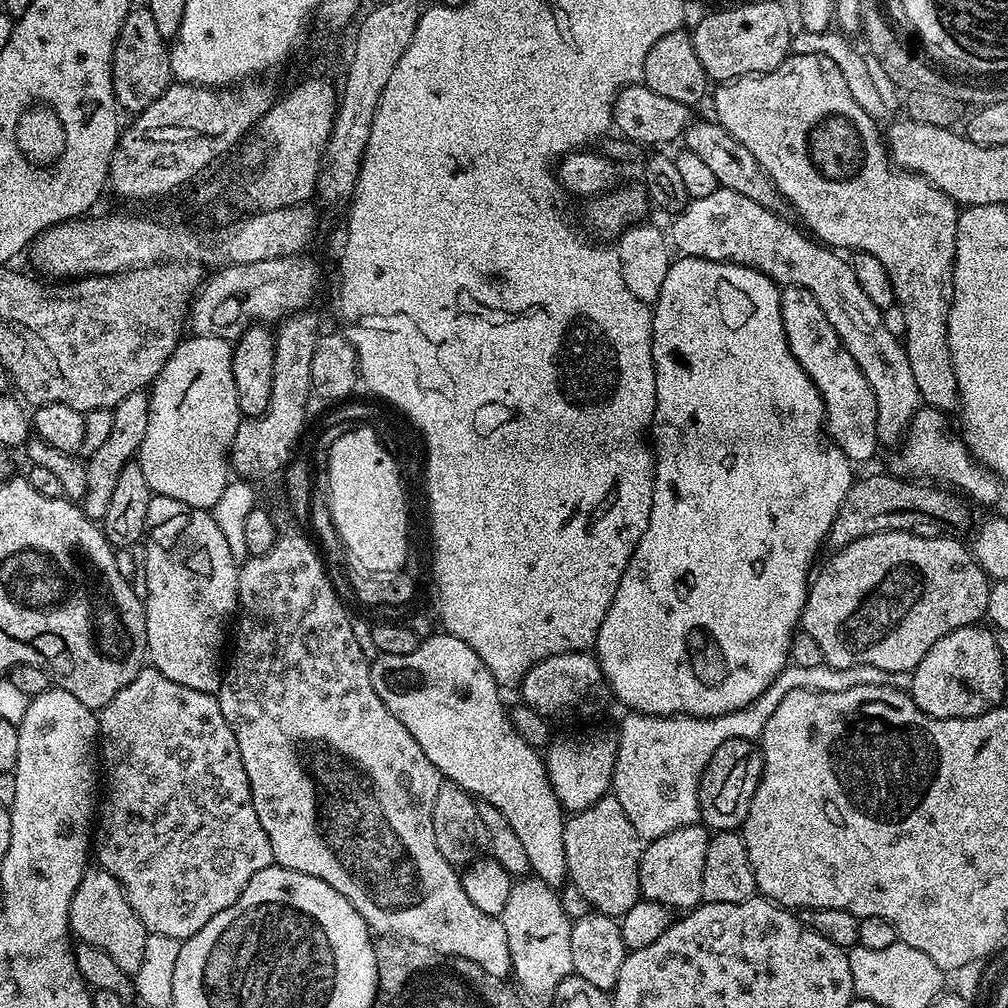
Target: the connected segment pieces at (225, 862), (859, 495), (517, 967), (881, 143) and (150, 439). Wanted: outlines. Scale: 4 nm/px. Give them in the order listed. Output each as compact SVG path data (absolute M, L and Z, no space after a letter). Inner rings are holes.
M151 666L141 668L126 690L118 690L108 705L99 709L98 752L102 757L103 780L102 803L94 828L94 860L124 887L134 914L138 914L149 932L166 934L166 938L178 938L182 942L189 940L198 934L198 930L202 930L202 926L206 926L206 922L210 922L210 918L214 918L214 914L222 914L226 906L234 906L234 902L238 902L238 894L246 890L246 882L250 882L258 870L273 867L270 838L266 838L266 830L262 830L262 822L258 822L250 794L250 782L246 778L246 766L242 766L242 754L238 750L234 730L230 730L226 718L222 718L219 699L213 693L190 690L190 686L178 686L178 682L170 682L166 674Z
M891 474L857 479L846 494L836 521L832 523L831 547L839 550L858 538L879 532L913 532L919 536L939 536L942 530L951 530L953 533L966 531L972 524L969 501L955 491L947 492L947 487L931 488L928 484L932 485Z
M535 876L517 879L501 912L503 930L510 945L512 974L527 996L551 999L558 983L573 973L570 936L572 921L562 910L559 895Z
M789 54L782 63L772 72L762 72L758 76L740 76L736 80L729 80L721 83L720 88L711 93L712 108L715 119L727 130L766 170L766 174L774 182L774 186L780 192L785 201L792 203L792 208L804 219L803 227L819 243L833 250L851 250L852 252L869 252L886 266L886 274L890 274L890 282L894 286L896 304L900 308L900 316L904 319L904 336L902 332L902 343L906 354L910 358L910 371L914 374L914 382L918 382L920 399L929 408L937 408L947 414L952 414L960 407L960 389L956 387L954 378L954 362L950 354L950 342L948 341L948 305L950 303L949 293L946 291L946 281L952 271L952 265L956 259L956 218L958 215L958 205L942 190L938 190L925 178L914 172L905 172L895 167L886 151L885 141L882 139L882 132L876 129L877 121L872 119L862 107L855 102L846 78L842 76L842 71L828 56L818 54L802 54L801 56Z
M189 335L181 339L179 346L170 354L166 366L156 375L155 380L150 385L150 395L148 398L150 406L150 418L146 426L146 438L142 438L142 446L138 453L138 463L142 474L146 474L146 482L152 488L153 493L166 498L174 498L178 502L186 502L186 506L203 508L210 510L222 498L222 490L226 490L230 479L230 449L232 439L238 430L242 419L240 407L238 406L238 394L234 394L234 370L232 369L232 344L222 338L202 338L201 336Z

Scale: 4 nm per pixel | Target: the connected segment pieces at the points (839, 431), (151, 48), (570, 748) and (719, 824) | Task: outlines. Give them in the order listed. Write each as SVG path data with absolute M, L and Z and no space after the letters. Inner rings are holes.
M785 287L780 293L780 305L790 350L824 400L829 437L848 455L849 460L870 459L878 449L876 403L870 382L866 382L858 362L850 358L846 346L838 338L834 326L830 326L826 314L822 314L822 306L818 306L810 290Z
M146 6L129 7L112 55L112 89L117 105L129 114L146 110L150 102L162 98L173 80L170 48L166 37L157 29L150 10Z
M610 735L564 736L561 740L555 740L547 745L542 759L560 807L575 814L594 806L594 802L609 795L616 761L615 739Z
M734 738L722 742L722 746L714 750L714 756L710 758L698 786L700 820L717 832L737 831L750 810L750 802L754 798L754 790L758 790L763 769L764 760L753 741Z

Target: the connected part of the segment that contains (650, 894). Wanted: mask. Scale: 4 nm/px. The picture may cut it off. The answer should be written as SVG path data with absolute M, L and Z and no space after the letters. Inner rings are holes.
M703 823L682 826L662 834L662 838L647 841L643 845L638 866L638 882L641 897L658 902L673 910L691 910L704 899L702 894L702 870L706 867L706 846L710 832Z

